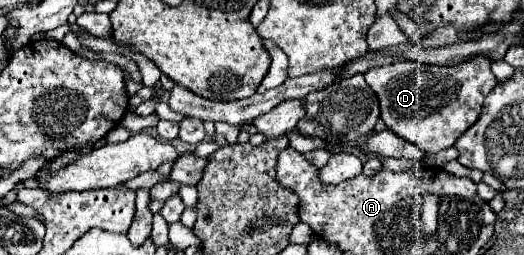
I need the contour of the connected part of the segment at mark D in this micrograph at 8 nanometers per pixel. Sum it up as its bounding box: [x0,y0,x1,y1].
[365,56,497,154]

